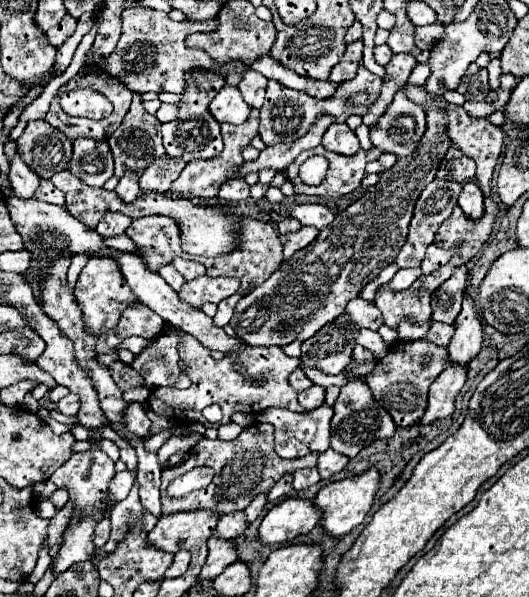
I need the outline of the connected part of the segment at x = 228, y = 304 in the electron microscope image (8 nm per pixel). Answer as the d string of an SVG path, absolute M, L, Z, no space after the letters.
M236 292L234 295L230 296L227 299L222 300L217 306L217 312L212 318L213 323L218 327L224 327L229 324L230 319L234 313L234 308L239 298L242 298L245 294Z

